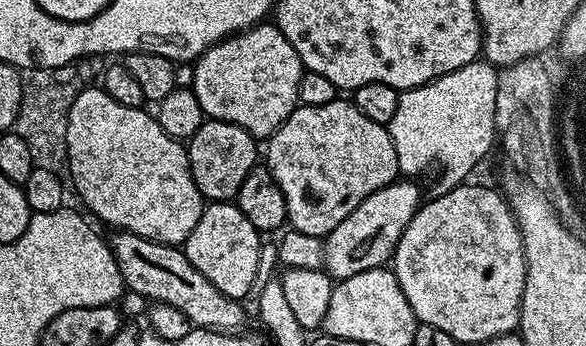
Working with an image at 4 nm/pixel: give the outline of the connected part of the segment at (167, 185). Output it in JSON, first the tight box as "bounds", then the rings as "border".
{"bounds":[66,86,204,245],"border":[[[83,86],[68,113],[66,157],[70,179],[87,207],[85,210],[95,220],[103,219],[106,223],[115,223],[115,228],[135,231],[145,239],[171,245],[181,244],[196,229],[204,203],[196,185],[190,182],[190,163],[184,158],[183,144],[166,135],[158,126],[157,118],[152,117],[151,112],[149,115],[146,109],[128,109],[112,103],[101,86]]]}

